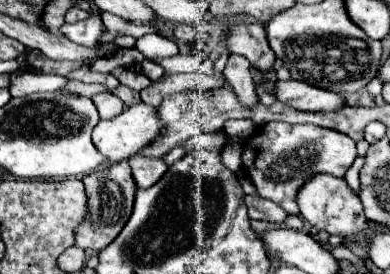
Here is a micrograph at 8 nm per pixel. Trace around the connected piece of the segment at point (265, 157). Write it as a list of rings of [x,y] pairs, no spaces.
[[[271,122],[271,142],[263,144],[261,134],[255,134],[245,144],[243,168],[247,170],[259,196],[273,200],[289,214],[297,214],[297,202],[295,202],[297,188],[301,188],[301,184],[307,178],[311,178],[317,172],[345,176],[355,158],[357,158],[355,142],[337,130],[313,124]]]

